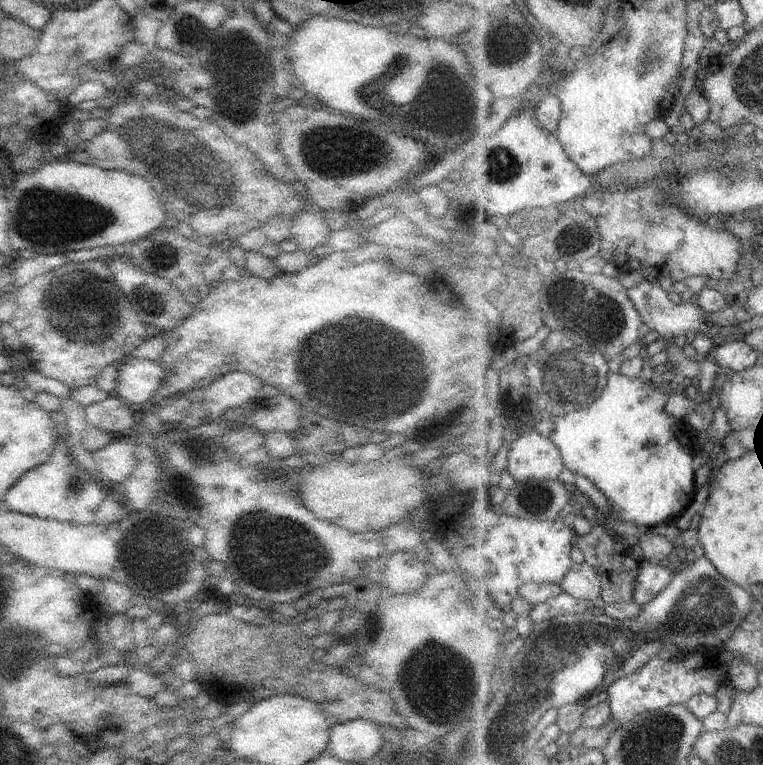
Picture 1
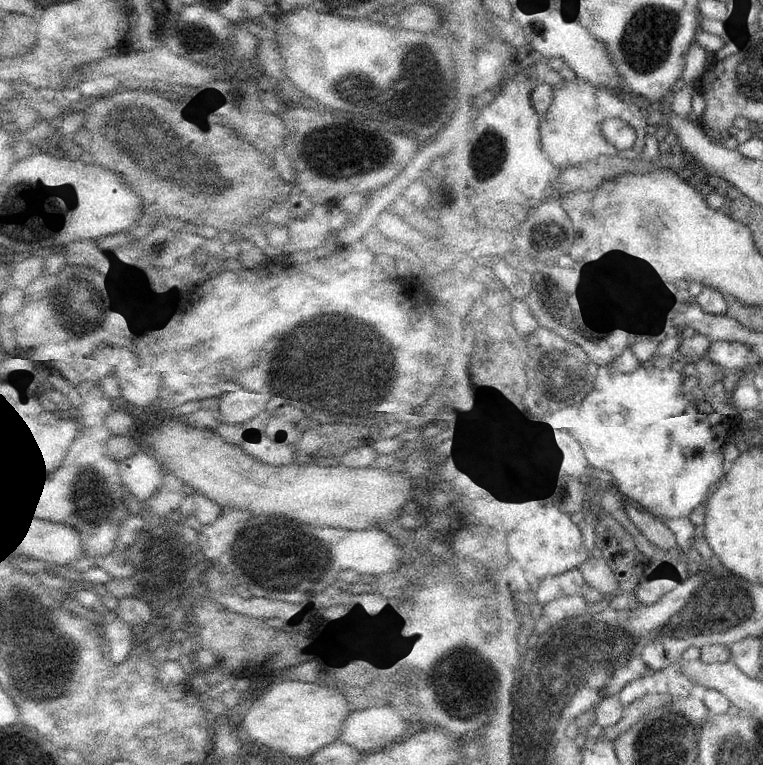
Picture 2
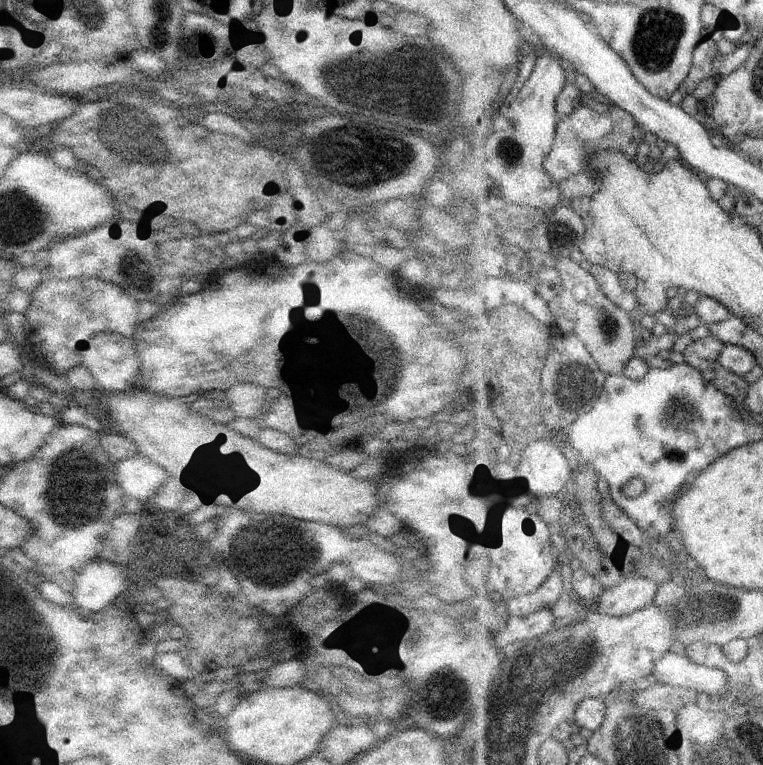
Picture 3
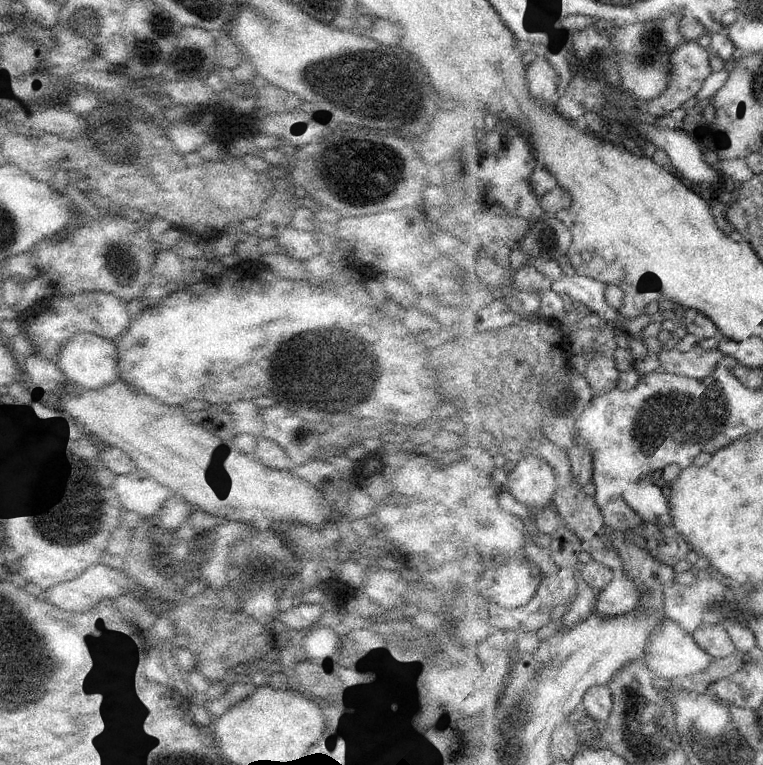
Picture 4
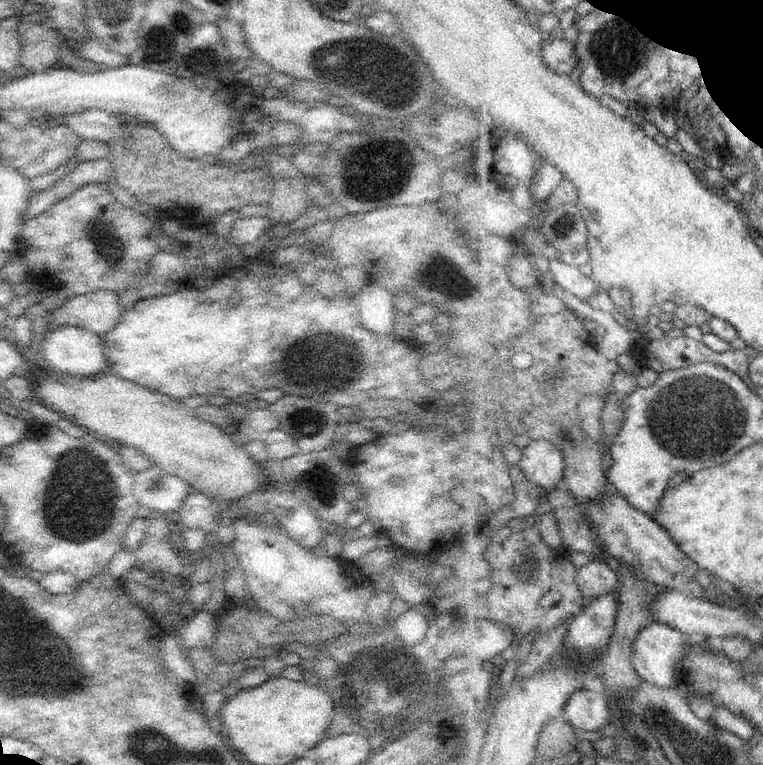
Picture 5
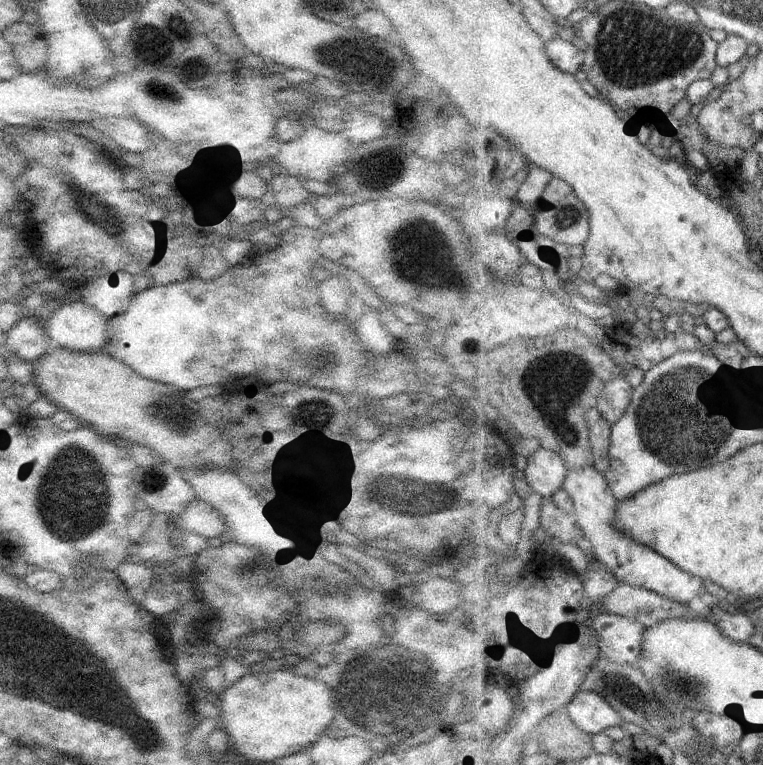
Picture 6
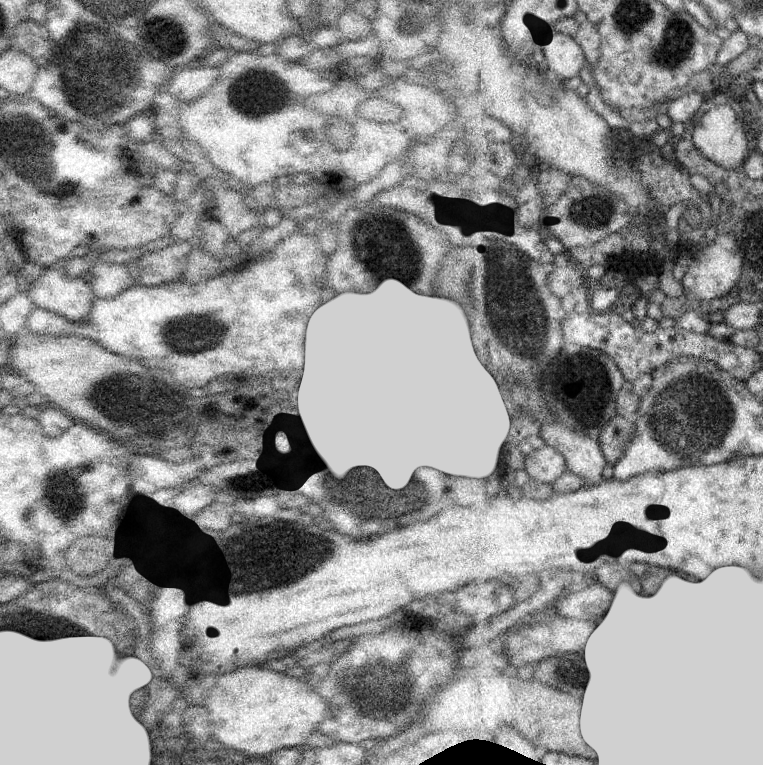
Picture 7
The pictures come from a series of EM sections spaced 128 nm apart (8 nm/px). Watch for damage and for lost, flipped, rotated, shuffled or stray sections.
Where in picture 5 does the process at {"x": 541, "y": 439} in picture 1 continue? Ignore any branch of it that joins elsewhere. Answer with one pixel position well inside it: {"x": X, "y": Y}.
{"x": 542, "y": 461}

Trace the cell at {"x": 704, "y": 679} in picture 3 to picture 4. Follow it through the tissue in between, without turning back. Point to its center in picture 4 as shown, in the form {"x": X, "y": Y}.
{"x": 673, "y": 653}

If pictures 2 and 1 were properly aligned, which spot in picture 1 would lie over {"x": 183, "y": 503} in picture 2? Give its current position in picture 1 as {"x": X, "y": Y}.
{"x": 175, "y": 493}

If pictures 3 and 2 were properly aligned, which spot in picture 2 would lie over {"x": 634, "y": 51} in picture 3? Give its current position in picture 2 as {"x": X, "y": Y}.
{"x": 625, "y": 46}

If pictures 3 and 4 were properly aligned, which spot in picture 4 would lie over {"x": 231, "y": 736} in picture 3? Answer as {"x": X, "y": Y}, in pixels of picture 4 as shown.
{"x": 222, "y": 746}

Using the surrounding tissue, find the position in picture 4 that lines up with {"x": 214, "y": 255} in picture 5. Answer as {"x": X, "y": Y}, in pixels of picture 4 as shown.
{"x": 214, "y": 254}

